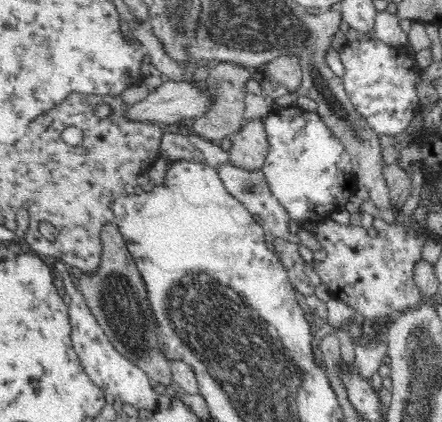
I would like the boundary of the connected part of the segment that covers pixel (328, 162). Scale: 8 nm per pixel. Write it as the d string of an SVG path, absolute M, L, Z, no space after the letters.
M286 107L264 117L268 154L261 169L270 191L295 222L319 222L344 208L358 188L351 156L315 111Z

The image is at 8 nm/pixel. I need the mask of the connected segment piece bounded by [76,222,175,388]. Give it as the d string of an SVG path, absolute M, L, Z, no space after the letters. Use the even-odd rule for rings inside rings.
M106 222L100 232L100 240L102 243L100 266L89 275L82 274L76 281L80 282L80 290L88 302L88 308L92 310L94 318L106 332L108 340L124 358L144 371L152 383L170 387L175 382L174 374L170 371L171 360L166 358L158 345L156 333L158 321L150 307L148 290L140 275L140 269L126 247L126 239L115 222Z

